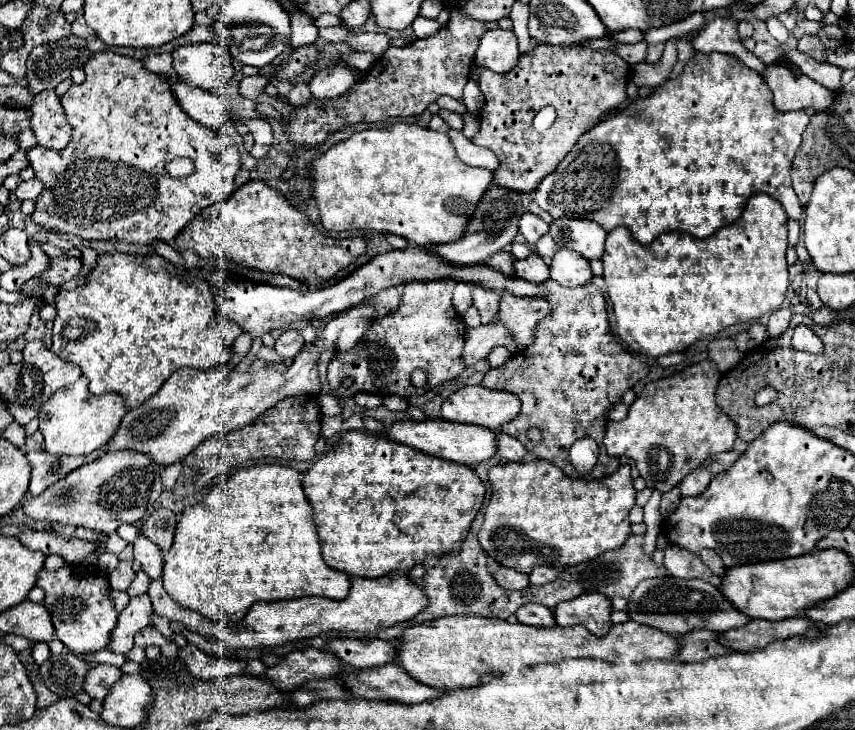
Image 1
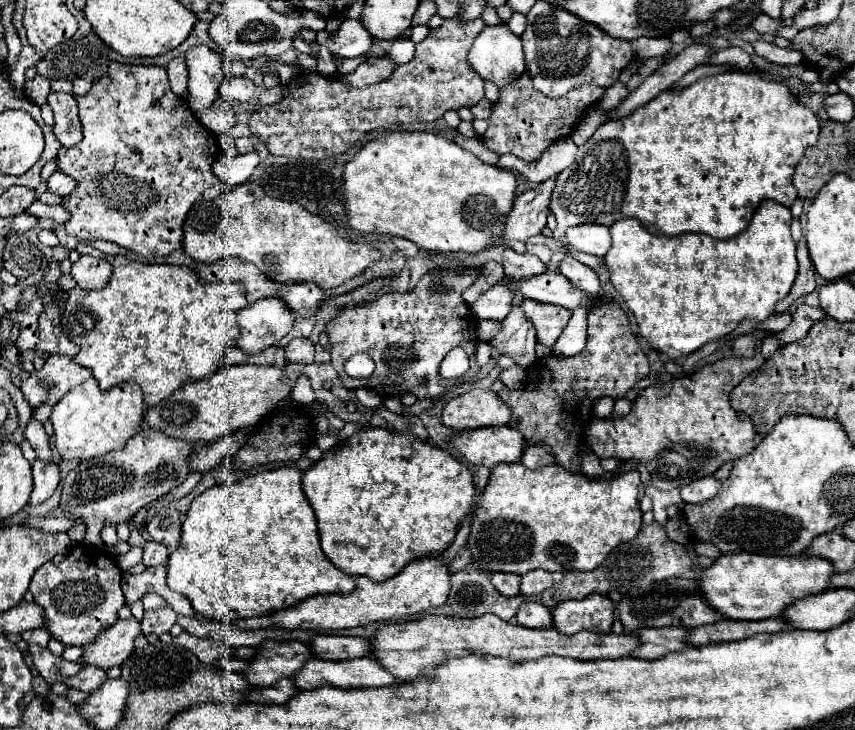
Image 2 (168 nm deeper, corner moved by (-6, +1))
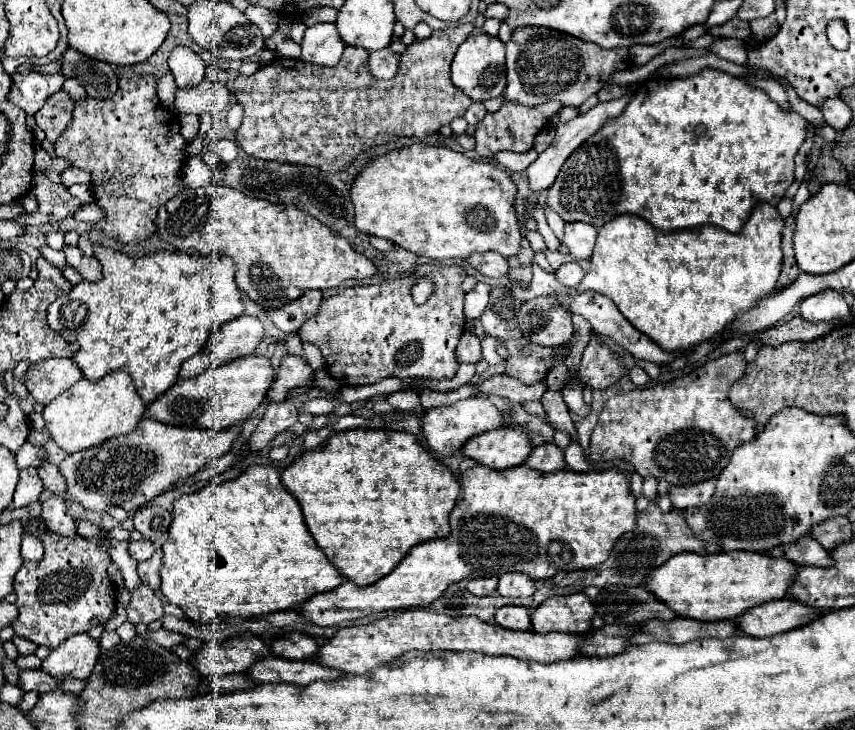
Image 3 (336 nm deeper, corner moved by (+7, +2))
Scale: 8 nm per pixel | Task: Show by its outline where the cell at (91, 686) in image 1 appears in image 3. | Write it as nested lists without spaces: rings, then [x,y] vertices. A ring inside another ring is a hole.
[[[42,669],[38,671],[22,671],[20,673],[20,687],[24,691],[38,691],[38,693],[48,693],[60,687],[62,681],[58,681],[56,677],[50,677],[48,673],[42,673]]]

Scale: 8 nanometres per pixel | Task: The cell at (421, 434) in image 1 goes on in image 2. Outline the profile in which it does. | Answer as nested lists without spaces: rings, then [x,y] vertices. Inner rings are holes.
[[[511,426],[483,428],[457,434],[451,444],[463,454],[469,464],[493,468],[501,462],[519,462],[527,446],[523,434]]]

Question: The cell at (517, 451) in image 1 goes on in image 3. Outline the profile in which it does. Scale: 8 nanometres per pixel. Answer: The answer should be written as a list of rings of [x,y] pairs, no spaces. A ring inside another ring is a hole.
[[[544,443],[538,447],[532,447],[532,453],[526,459],[526,465],[538,471],[560,471],[566,467],[564,453],[554,443]]]

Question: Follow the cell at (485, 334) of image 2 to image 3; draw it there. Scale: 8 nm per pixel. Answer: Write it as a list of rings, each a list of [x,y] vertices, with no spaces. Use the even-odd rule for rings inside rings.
[[[464,331],[456,349],[456,357],[460,363],[478,363],[482,359],[480,339],[474,331]]]

